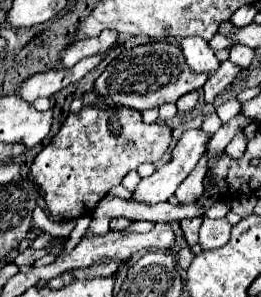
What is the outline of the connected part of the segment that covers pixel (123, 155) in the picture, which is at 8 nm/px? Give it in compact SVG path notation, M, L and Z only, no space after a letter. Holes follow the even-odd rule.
M87 105L79 113L67 115L59 133L35 157L35 161L31 165L31 175L43 191L43 199L45 199L46 208L51 217L57 221L69 221L69 219L77 219L81 215L89 215L95 209L95 205L105 197L105 193L111 187L119 185L129 171L137 169L137 165L157 163L163 157L163 153L167 151L169 143L171 143L171 129L165 123L147 125L145 121L141 121L141 113L135 109L129 109L129 107L101 109L95 105ZM49 169L57 177L49 177Z

